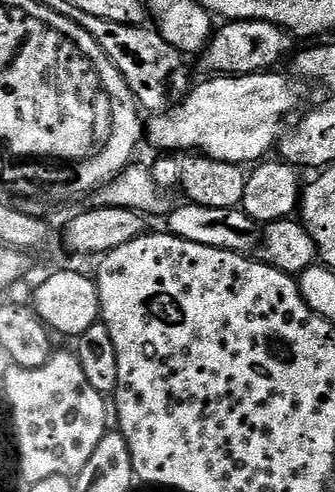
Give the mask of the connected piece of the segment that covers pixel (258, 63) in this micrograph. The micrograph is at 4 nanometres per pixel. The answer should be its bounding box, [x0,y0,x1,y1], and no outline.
[202,19,293,76]

